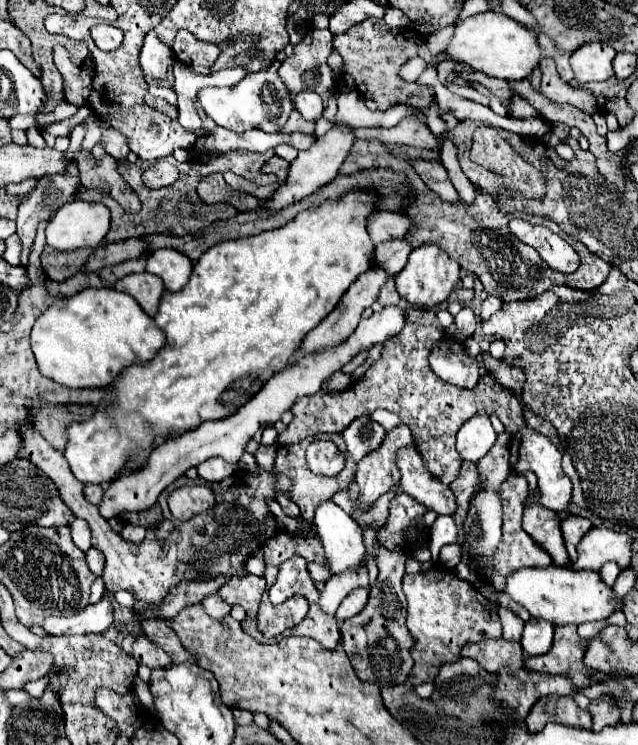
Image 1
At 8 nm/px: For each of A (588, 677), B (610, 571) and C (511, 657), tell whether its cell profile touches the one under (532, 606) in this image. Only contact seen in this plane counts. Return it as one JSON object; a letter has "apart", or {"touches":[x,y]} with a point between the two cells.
{"A":{"touches":[566,623]},"B":{"touches":[603,580]},"C":"apart"}

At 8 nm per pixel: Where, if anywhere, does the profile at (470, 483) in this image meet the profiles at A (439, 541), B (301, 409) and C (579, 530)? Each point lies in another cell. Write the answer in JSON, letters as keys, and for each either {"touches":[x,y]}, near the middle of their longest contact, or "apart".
{"A":{"touches":[457,527]},"B":{"touches":[457,473]},"C":"apart"}

